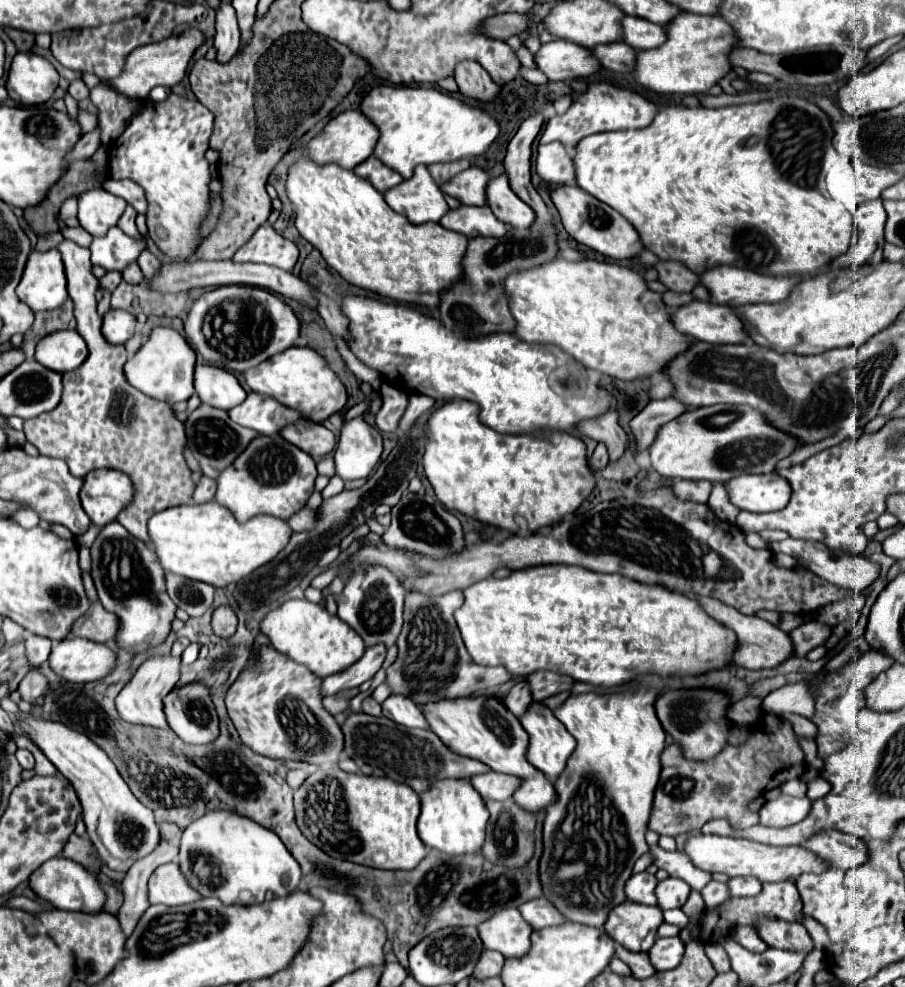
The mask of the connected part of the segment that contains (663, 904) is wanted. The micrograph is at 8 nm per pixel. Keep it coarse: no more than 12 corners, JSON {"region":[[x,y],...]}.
{"region":[[667,877],[655,887],[657,905],[667,911],[683,907],[689,885]]}

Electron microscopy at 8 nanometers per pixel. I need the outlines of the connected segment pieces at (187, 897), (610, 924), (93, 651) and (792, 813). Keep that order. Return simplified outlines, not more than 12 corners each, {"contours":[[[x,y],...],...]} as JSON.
{"contours":[[[177,863],[153,871],[147,885],[151,905],[185,905],[199,895]],[[641,903],[617,905],[607,935],[629,951],[649,951],[663,911]],[[67,637],[49,661],[57,675],[87,683],[111,675],[117,655]],[[781,795],[759,809],[759,825],[789,827],[807,817],[811,799]]]}

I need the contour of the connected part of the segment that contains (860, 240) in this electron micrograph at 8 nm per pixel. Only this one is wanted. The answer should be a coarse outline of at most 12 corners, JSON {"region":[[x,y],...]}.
{"region":[[881,199],[853,213],[857,243],[833,267],[883,261]]}

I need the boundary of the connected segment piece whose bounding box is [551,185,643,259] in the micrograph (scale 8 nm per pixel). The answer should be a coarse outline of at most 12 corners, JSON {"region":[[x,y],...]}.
{"region":[[581,187],[551,191],[565,231],[613,257],[643,249],[631,223]]}

